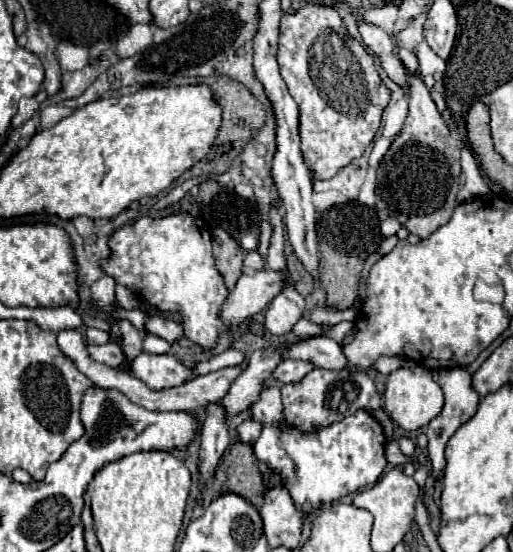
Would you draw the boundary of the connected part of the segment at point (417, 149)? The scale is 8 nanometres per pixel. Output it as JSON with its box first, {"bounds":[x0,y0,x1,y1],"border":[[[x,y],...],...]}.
{"bounds":[359,24,461,238],"border":[[[361,24],[359,32],[363,36],[365,46],[377,54],[383,62],[387,74],[399,84],[409,86],[409,114],[403,124],[401,134],[391,144],[389,152],[383,156],[379,184],[377,184],[377,212],[381,218],[393,216],[397,218],[411,234],[419,238],[429,238],[437,228],[449,222],[455,206],[457,206],[457,192],[459,192],[459,152],[461,146],[453,138],[449,126],[441,118],[427,86],[417,74],[411,74],[401,60],[393,54],[393,40],[387,32],[375,26]]]}

